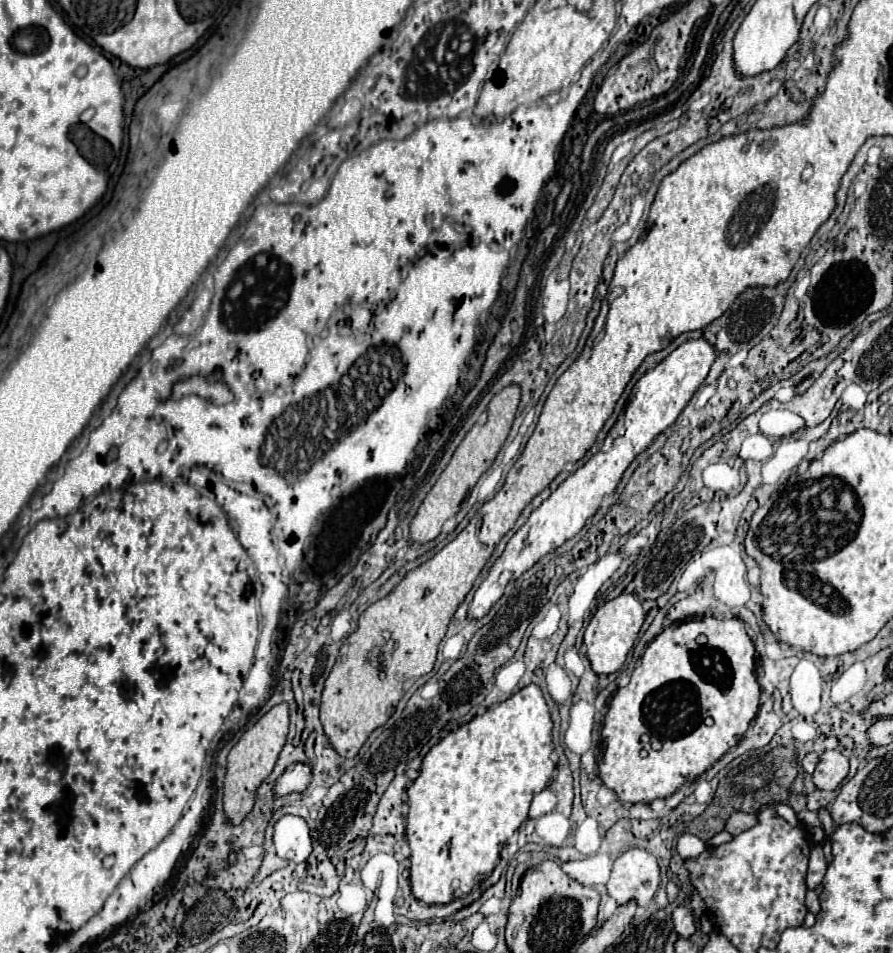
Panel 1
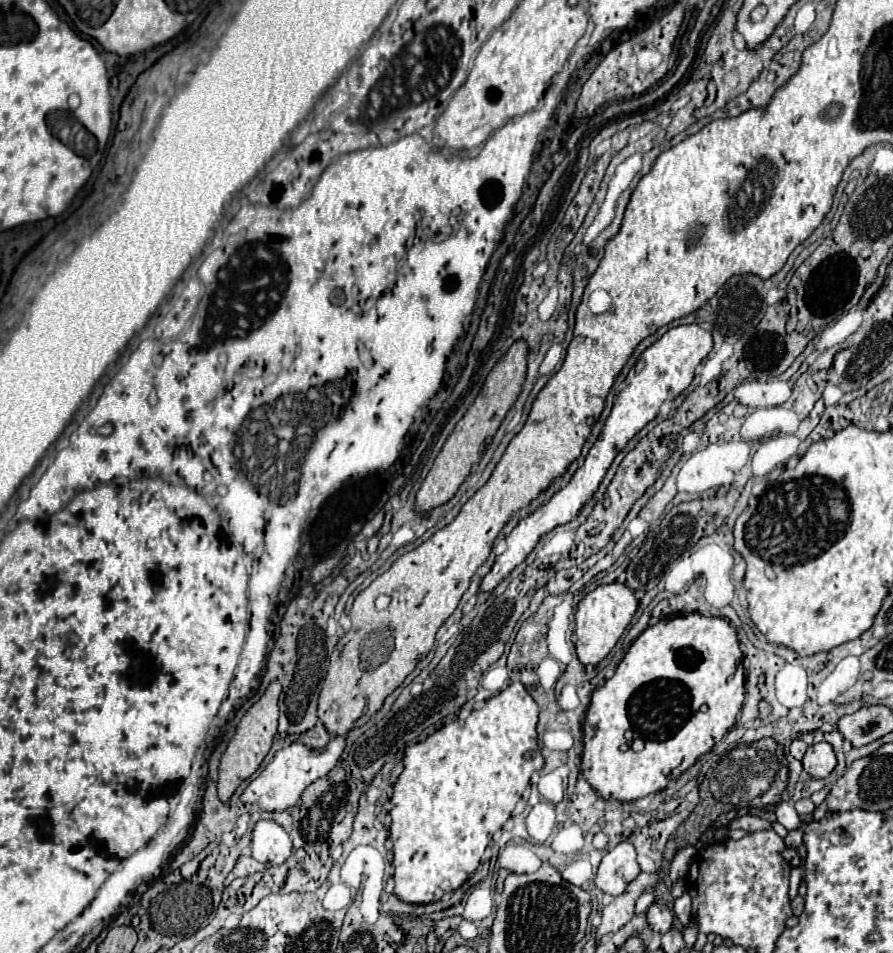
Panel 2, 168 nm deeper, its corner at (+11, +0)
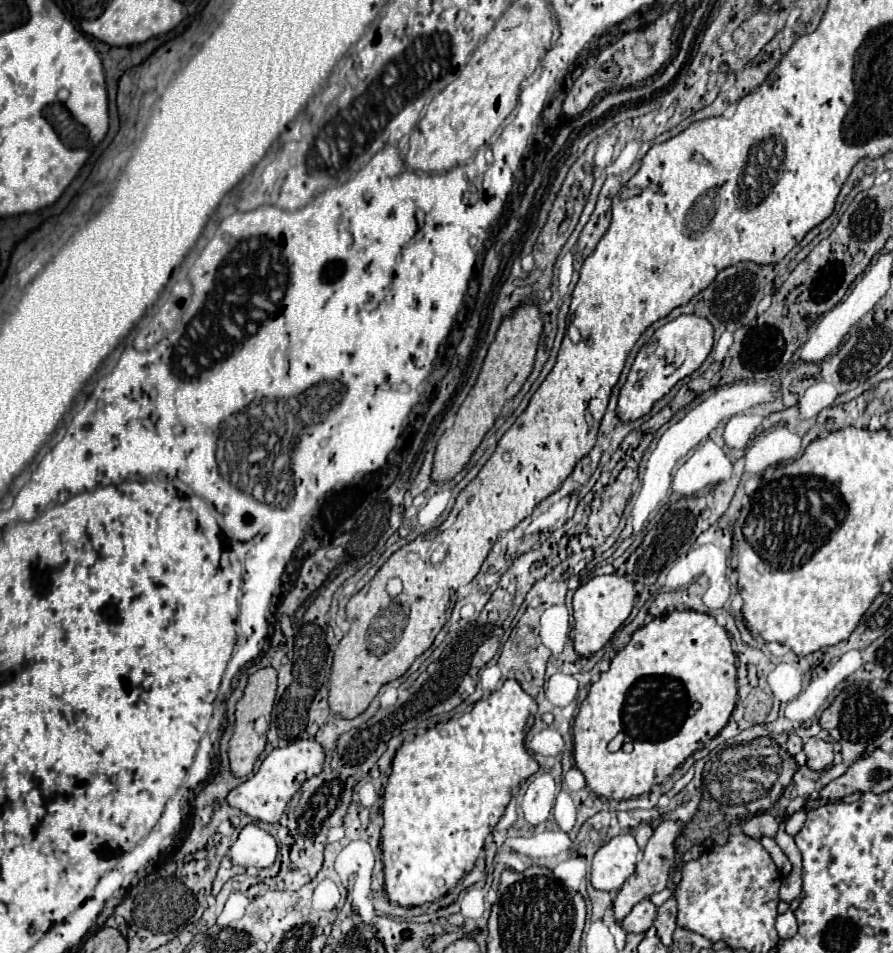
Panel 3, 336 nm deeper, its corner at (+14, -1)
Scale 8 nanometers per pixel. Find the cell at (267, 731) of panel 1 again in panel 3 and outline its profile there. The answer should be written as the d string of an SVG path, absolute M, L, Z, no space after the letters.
M272 666L260 668L248 676L248 686L244 688L242 698L236 704L236 726L230 738L230 768L236 776L248 776L252 772L254 762L266 746L266 732L270 728L270 712L274 706L276 694L276 670Z

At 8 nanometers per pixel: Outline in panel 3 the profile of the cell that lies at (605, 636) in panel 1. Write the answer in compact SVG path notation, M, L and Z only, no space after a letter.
M606 574L606 576L594 576L586 584L582 584L572 598L572 610L574 610L574 648L580 656L590 656L598 652L612 634L624 624L624 620L630 616L634 608L636 592L632 588L632 582L618 574Z

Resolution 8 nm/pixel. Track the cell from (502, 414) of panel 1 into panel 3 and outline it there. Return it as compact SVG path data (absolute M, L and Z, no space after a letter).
M520 304L510 316L506 316L502 320L502 324L494 336L494 342L488 348L488 354L484 358L476 384L468 392L460 410L456 412L454 426L442 434L442 438L436 446L434 470L432 470L434 482L446 482L446 480L454 478L466 466L466 462L470 460L472 452L478 448L484 434L496 422L504 402L514 398L520 392L520 388L524 386L526 378L532 372L536 348L538 348L538 342L542 336L542 328L544 328L544 324L540 320L540 310L536 304Z

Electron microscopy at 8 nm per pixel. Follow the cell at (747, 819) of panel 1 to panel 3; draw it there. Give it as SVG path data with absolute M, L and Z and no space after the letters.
M762 812L762 814L750 816L742 824L742 830L744 830L746 836L750 836L754 840L760 840L762 836L774 838L776 836L776 830L778 830L778 822L776 822L776 818L770 812Z

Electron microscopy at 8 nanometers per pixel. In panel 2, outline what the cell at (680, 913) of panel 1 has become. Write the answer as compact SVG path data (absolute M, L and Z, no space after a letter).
M653 903L649 907L649 911L647 911L647 919L649 919L651 929L663 935L663 933L667 933L673 927L673 919L675 917L673 917L673 913L671 913L671 909L667 905Z

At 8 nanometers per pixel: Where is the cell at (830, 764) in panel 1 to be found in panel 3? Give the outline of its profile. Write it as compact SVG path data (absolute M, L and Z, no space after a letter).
M810 738L806 744L804 744L804 752L808 756L808 766L812 770L824 770L832 764L832 744L826 742L826 740L820 740L820 738Z

